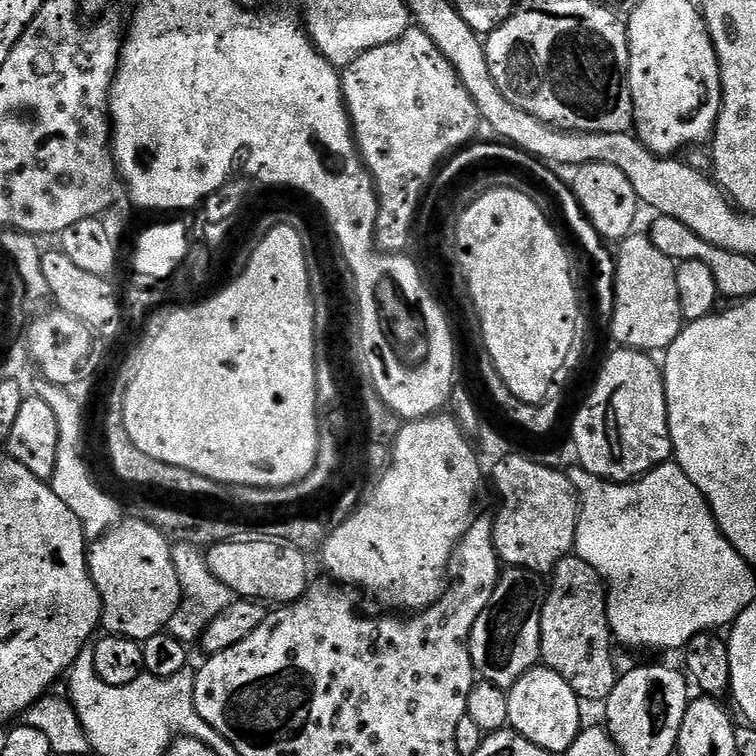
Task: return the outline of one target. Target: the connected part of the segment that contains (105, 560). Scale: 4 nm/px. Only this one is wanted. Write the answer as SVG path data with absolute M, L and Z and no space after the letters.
M143 518L121 519L109 532L104 532L91 541L88 550L88 572L100 595L100 618L105 633L143 642L165 631L176 619L182 608L182 589L172 561L172 549L169 537L153 524L147 524Z

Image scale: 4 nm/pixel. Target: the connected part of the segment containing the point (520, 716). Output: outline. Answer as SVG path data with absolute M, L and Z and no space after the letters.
M537 666L532 668L514 686L507 689L510 702L510 718L508 723L511 731L522 734L534 746L542 746L550 754L562 754L578 738L582 727L580 721L580 697L570 690L570 682L562 678L552 668Z

